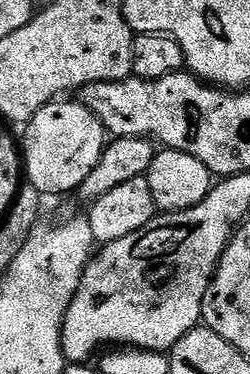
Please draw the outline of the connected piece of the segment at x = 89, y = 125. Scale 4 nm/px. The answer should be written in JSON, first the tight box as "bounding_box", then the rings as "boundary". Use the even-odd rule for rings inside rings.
{"bounding_box":[22,99,106,195],"boundary":[[[57,99],[42,107],[23,126],[22,169],[27,184],[33,185],[41,195],[48,193],[72,193],[98,167],[106,144],[103,123],[87,107],[76,99]]]}

